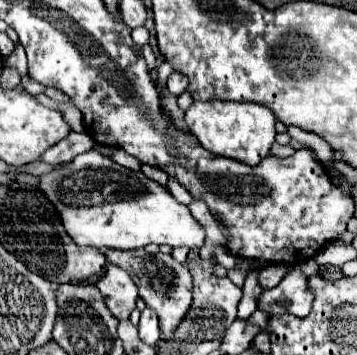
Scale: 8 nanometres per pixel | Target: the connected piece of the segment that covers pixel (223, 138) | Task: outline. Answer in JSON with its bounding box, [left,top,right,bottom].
[185,102,275,164]

